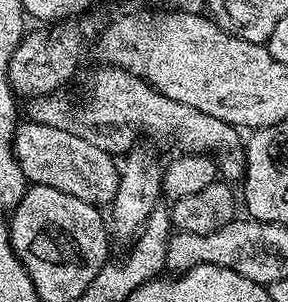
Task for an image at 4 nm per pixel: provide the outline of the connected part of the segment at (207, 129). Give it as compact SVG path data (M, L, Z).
M113 65L97 67L85 85L85 98L82 99L81 105L69 105L68 99L61 96L60 92L56 92L50 93L47 97L32 98L28 102L28 120L43 123L47 127L59 127L59 131L71 131L71 135L79 135L79 139L87 139L87 143L95 143L95 147L103 147L103 151L114 155L124 155L134 148L133 129L141 129L143 136L150 137L154 141L152 142L154 146L170 145L171 148L177 149L173 151L181 155L203 153L212 157L217 162L218 174L226 182L237 183L244 178L247 145L237 126L223 123L223 119L215 119L215 115L207 115L195 107L187 107L187 103L167 99L167 95L147 84L142 77L128 73L126 69L117 69Z

